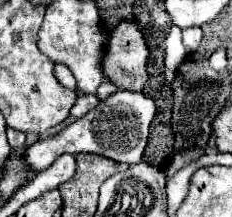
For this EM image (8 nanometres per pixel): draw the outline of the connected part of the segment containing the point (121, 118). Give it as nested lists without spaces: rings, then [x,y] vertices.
[[[117,91],[111,97],[103,99],[85,117],[69,123],[55,137],[37,141],[35,145],[27,147],[23,153],[23,161],[35,173],[45,171],[63,151],[69,151],[73,155],[95,153],[95,155],[103,155],[113,161],[123,161],[129,165],[139,163],[143,159],[143,151],[145,151],[147,137],[149,137],[149,125],[155,117],[155,111],[157,111],[157,107],[155,107],[153,99],[149,99],[147,95],[135,93],[135,91]]]

